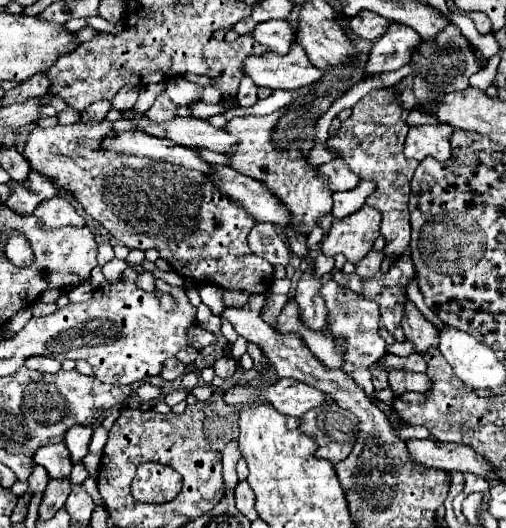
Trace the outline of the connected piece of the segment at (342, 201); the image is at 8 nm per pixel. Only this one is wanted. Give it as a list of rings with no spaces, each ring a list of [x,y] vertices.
[[[360,182],[354,190],[346,190],[346,192],[334,192],[334,206],[332,206],[332,216],[342,220],[350,214],[354,214],[356,210],[360,210],[366,202],[366,198],[374,192],[374,184],[372,182]]]

